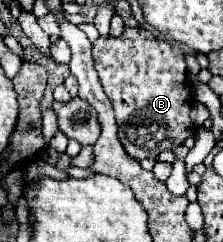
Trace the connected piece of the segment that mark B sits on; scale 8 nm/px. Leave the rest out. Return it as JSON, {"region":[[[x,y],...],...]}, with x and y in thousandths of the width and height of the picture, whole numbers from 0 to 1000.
{"region":[[[561,107],[552,140],[525,157],[435,157],[417,174],[417,240],[471,388],[516,446],[534,579],[578,645],[605,661],[695,653],[722,620],[812,595],[821,562],[785,562],[785,521],[830,529],[830,570],[874,554],[874,521],[848,488],[857,355],[839,264],[794,182],[713,165],[650,116]]]}

